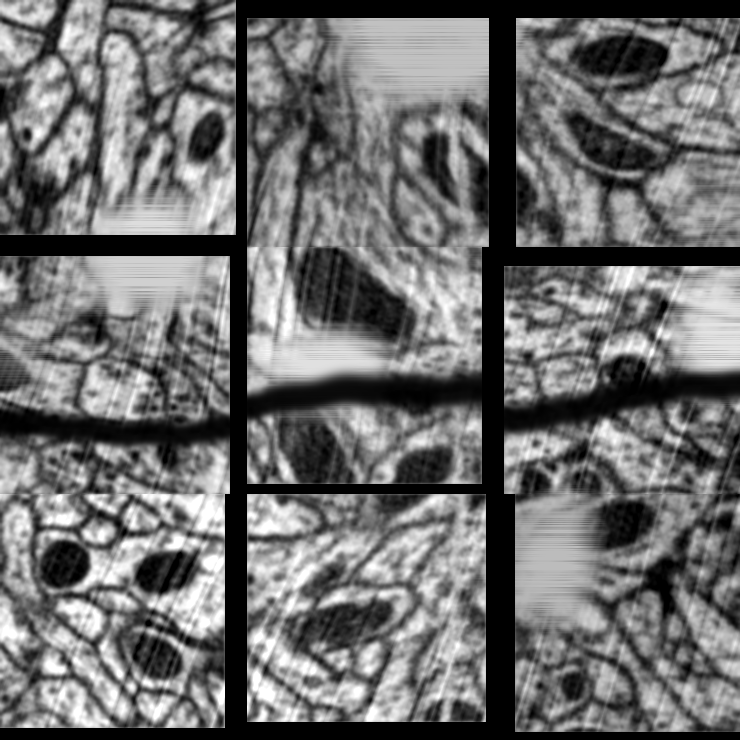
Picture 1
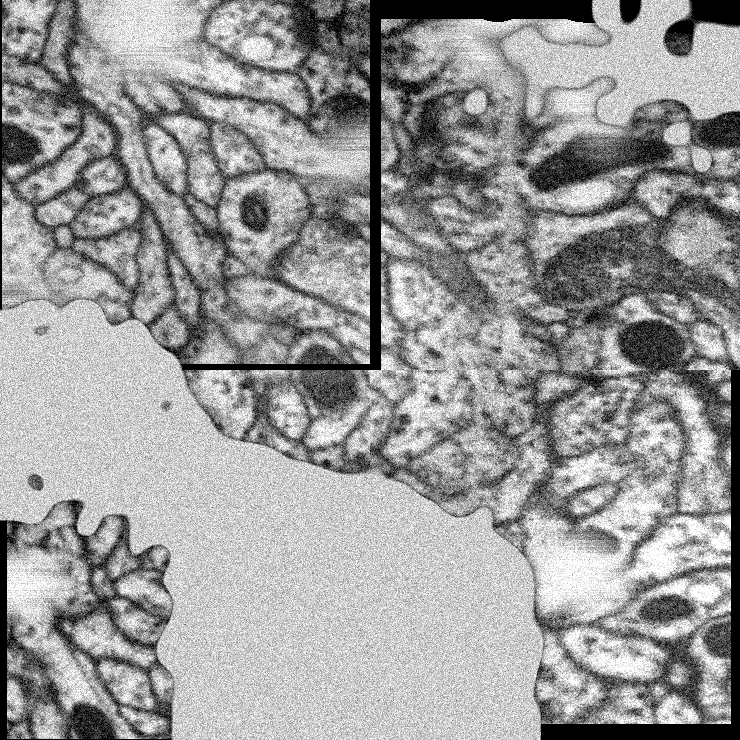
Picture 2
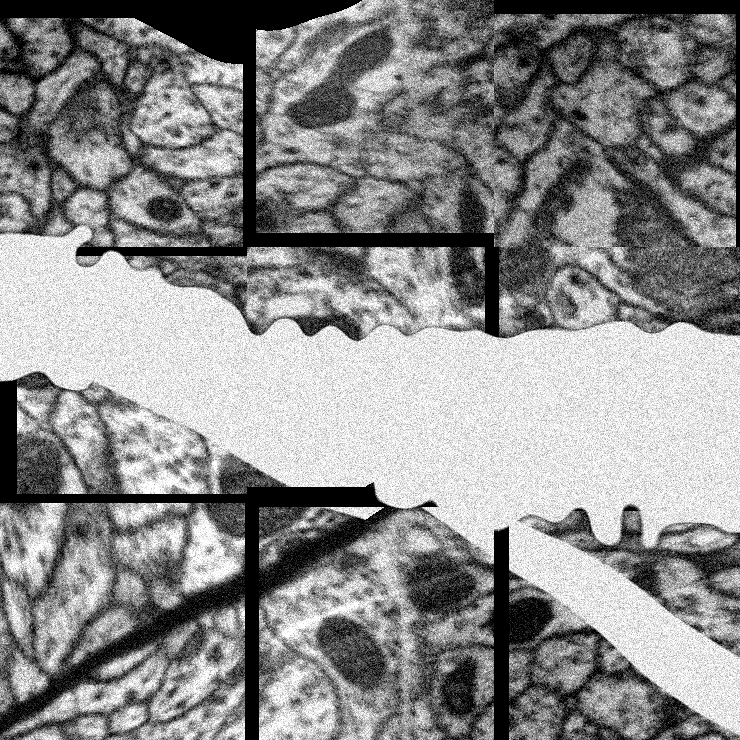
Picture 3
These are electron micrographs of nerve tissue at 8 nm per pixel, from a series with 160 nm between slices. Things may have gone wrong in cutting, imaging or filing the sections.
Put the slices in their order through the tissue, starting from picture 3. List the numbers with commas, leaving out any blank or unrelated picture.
3, 2, 1

